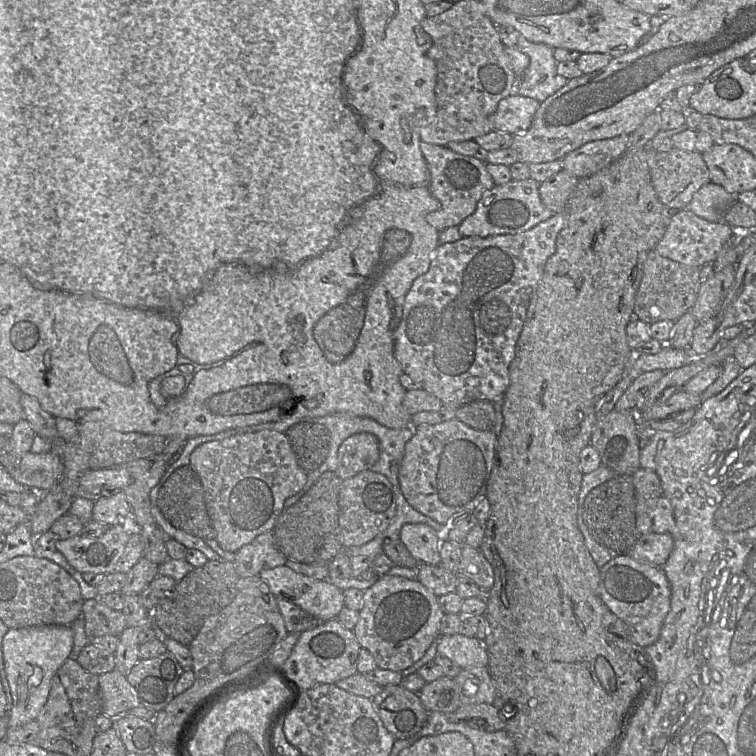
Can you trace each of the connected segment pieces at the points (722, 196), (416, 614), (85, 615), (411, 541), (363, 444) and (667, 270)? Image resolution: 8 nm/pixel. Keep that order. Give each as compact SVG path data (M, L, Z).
M708 183L694 194L686 209L707 221L725 223L724 214L736 201L723 187Z
M386 574L364 591L359 620L352 632L362 648L370 651L377 666L401 672L420 660L429 646L440 636L444 611L438 597L418 580Z
M99 598L84 600L81 617L88 638L104 635L119 636L128 627L123 612L105 606Z
M405 524L400 531L400 541L405 545L410 554L419 562L429 565L440 565L440 542L446 538L445 534L439 534L426 524Z
M358 433L345 439L337 454L337 475L345 480L369 470L379 459L379 441L370 433Z
M651 251L643 268L643 276L635 296L633 314L638 320L653 324L663 320L676 321L694 306L702 280L700 267L675 262Z

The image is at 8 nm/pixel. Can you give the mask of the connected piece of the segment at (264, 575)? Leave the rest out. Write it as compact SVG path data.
M286 566L262 570L258 576L276 598L287 600L312 616L336 619L345 607L343 591L329 581L316 580Z

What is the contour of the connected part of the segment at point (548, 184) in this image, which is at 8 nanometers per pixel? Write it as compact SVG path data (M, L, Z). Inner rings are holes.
M561 170L539 184L542 203L553 213L565 209L566 203L574 192L579 178Z

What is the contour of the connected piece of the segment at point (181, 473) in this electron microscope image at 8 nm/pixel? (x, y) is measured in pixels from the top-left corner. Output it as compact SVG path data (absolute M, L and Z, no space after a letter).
M223 431L214 435L197 436L184 440L178 454L166 464L163 476L149 494L151 514L157 525L168 537L173 537L171 529L174 529L174 527L180 529L203 539L214 552L226 562L231 563L234 562L235 553L222 549L215 539L216 533L207 513L201 480L196 471L190 466L190 456L194 449L202 443L223 439L239 432L245 431Z

